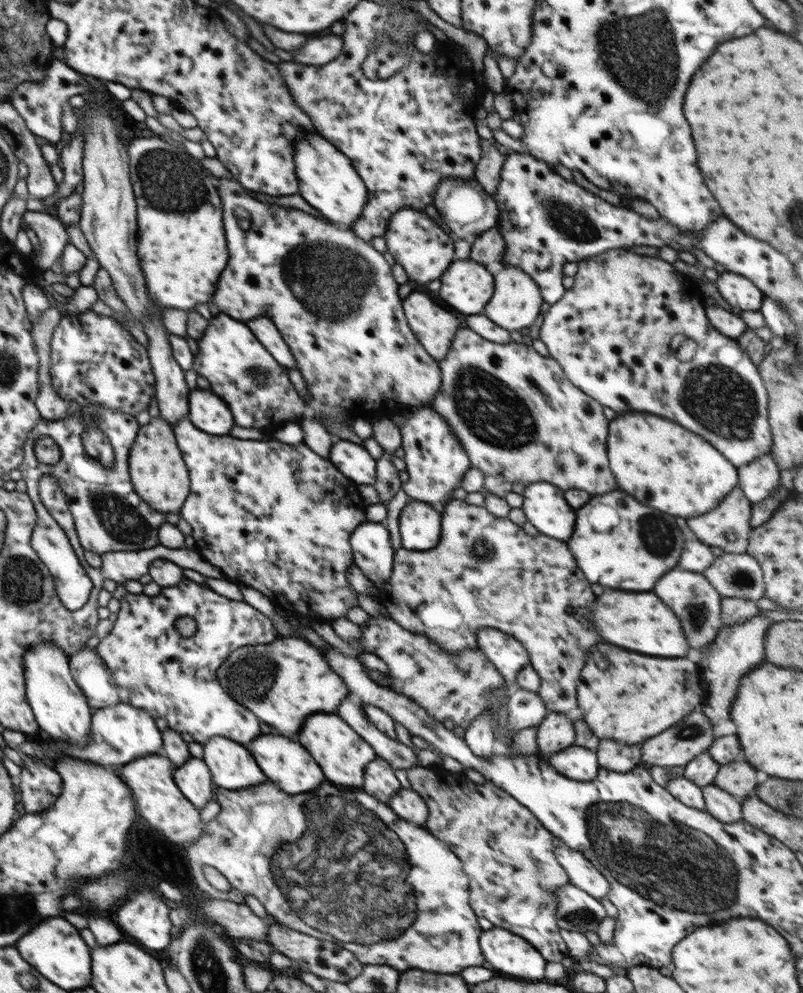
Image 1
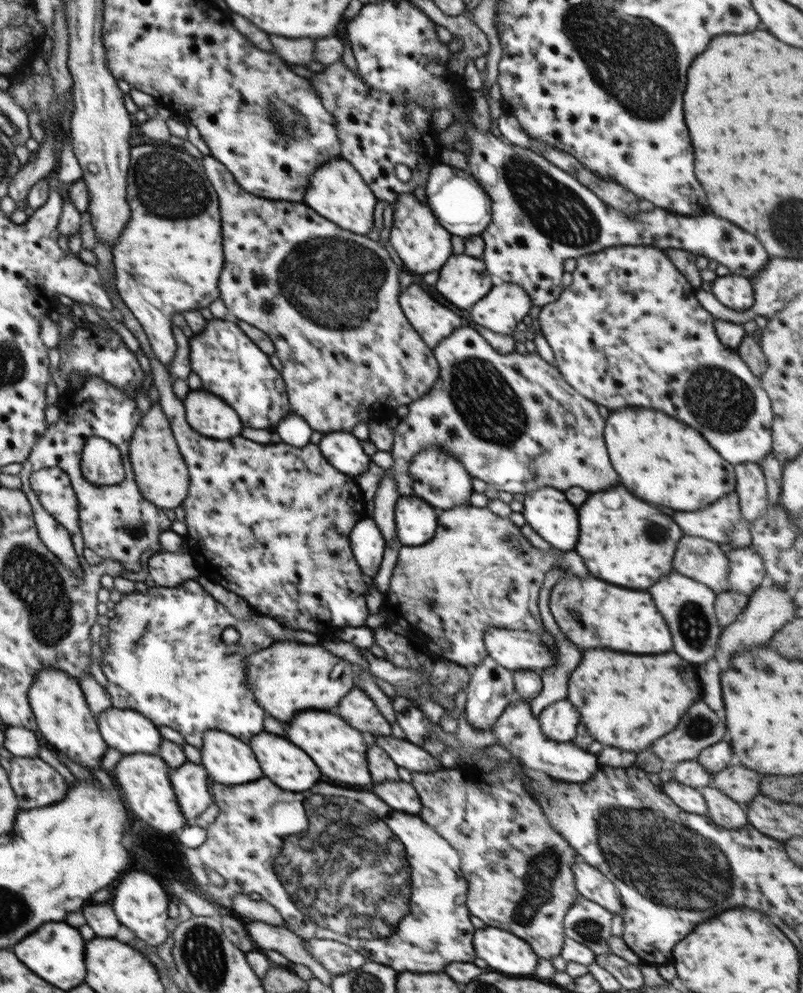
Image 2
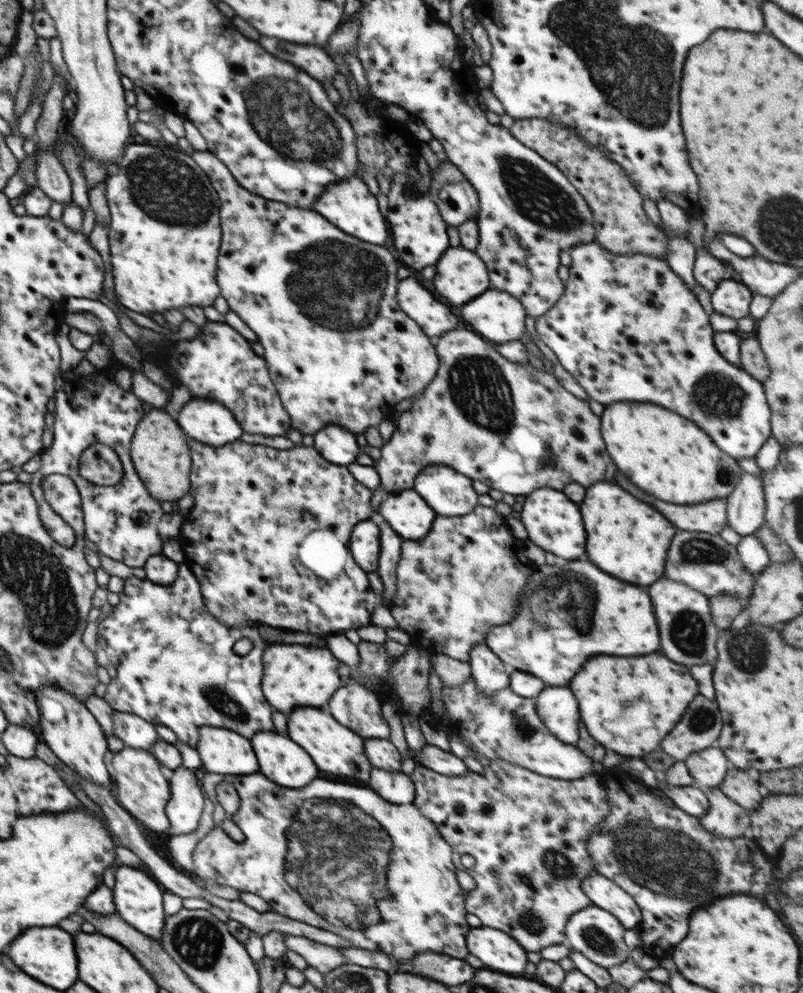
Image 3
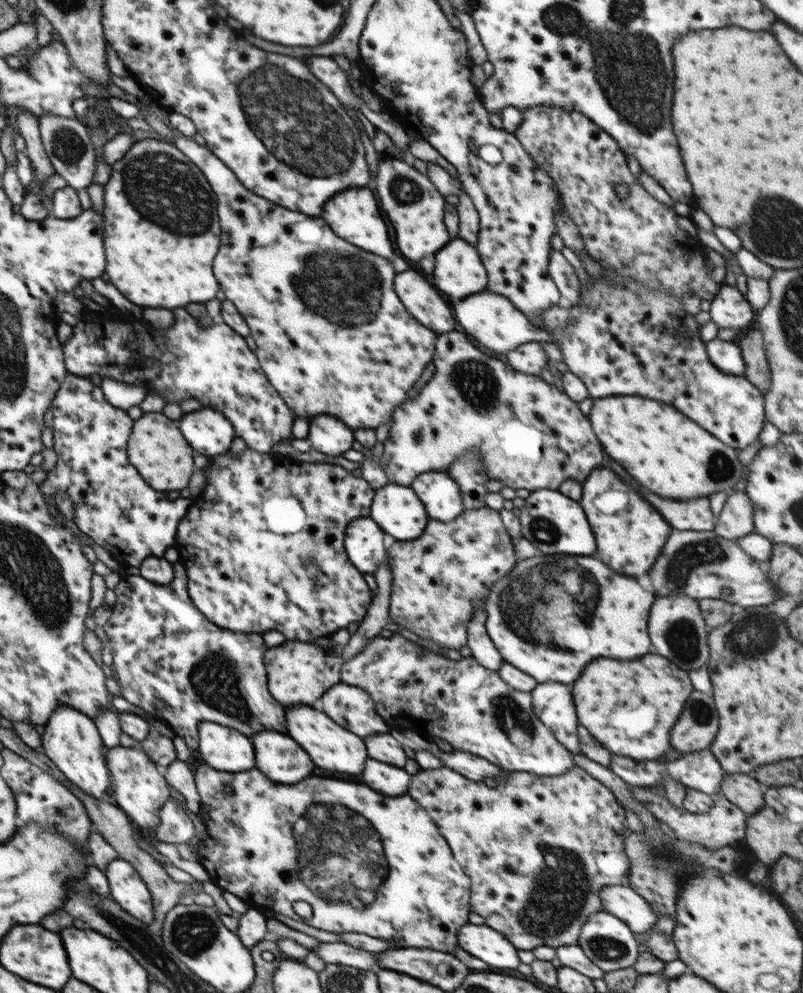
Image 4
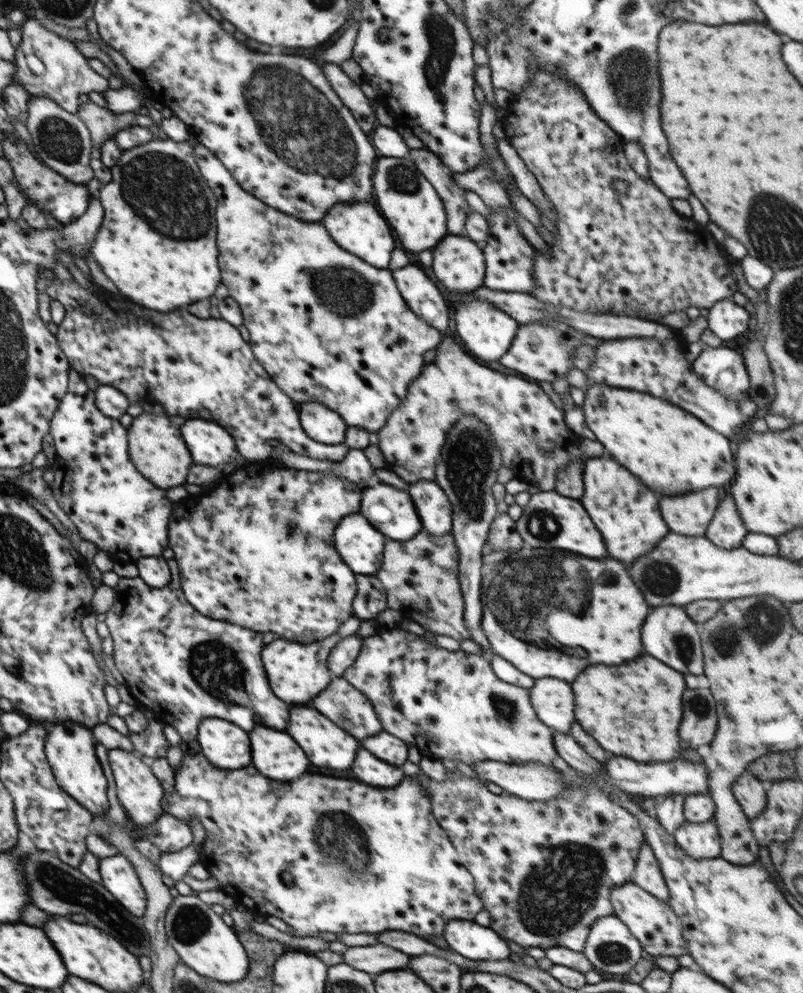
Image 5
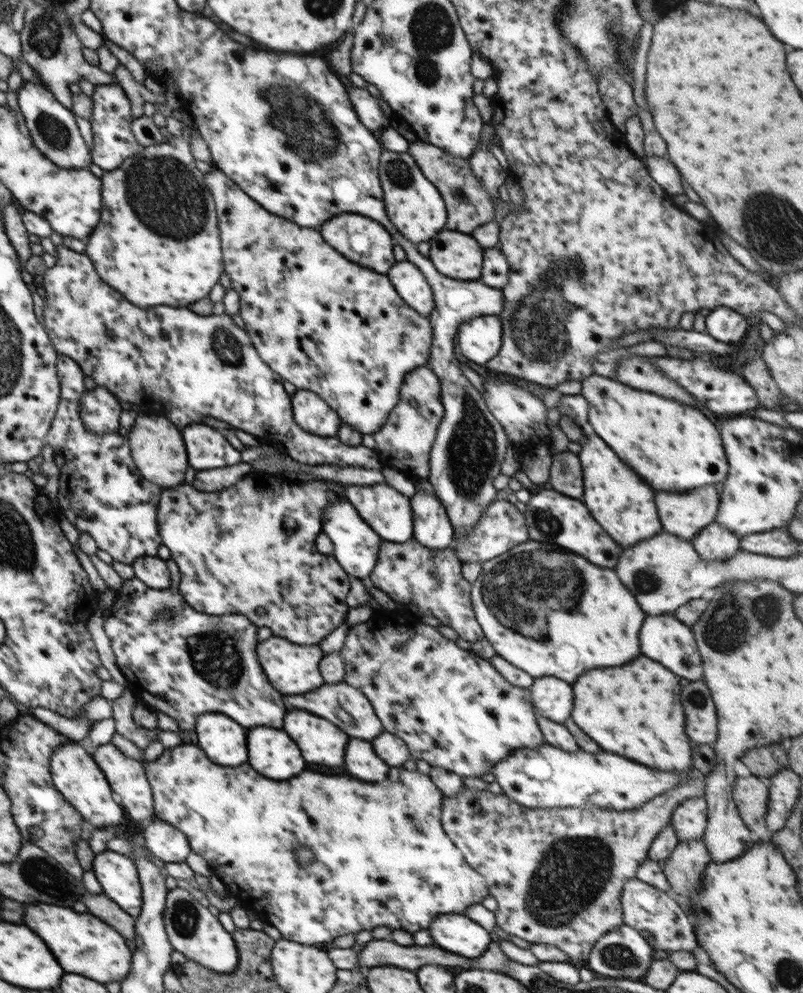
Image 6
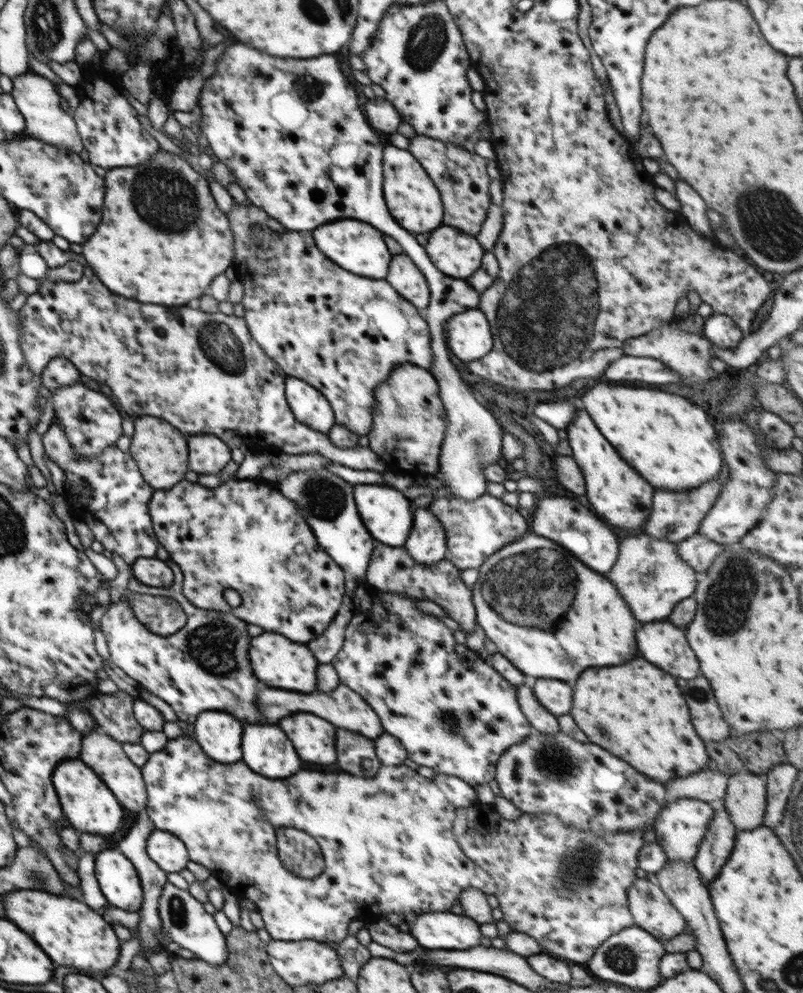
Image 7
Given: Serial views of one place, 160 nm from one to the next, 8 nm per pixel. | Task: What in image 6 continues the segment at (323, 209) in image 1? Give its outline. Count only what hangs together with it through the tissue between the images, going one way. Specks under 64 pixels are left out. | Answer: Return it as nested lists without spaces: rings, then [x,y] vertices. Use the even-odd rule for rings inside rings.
[[[342,213],[334,216],[334,220],[322,223],[319,228],[324,240],[342,256],[350,259],[360,266],[374,270],[380,274],[386,274],[394,266],[392,256],[392,238],[386,228],[382,228],[378,222],[356,213]]]

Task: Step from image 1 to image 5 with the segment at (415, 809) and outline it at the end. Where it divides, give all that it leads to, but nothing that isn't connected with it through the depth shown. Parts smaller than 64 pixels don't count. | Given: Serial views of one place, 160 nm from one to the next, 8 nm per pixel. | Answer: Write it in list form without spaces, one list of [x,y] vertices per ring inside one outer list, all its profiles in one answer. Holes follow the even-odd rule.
[[[360,748],[358,756],[356,756],[352,772],[364,784],[378,786],[378,788],[392,788],[392,786],[400,784],[405,777],[401,767],[378,760],[364,748]]]

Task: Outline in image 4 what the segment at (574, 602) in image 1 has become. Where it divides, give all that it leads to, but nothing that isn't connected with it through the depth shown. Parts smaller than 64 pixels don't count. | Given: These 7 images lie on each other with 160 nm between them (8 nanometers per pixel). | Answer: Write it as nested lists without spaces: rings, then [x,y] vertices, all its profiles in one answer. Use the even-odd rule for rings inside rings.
[[[482,507],[463,511],[450,522],[429,519],[424,532],[414,540],[391,540],[388,543],[388,566],[393,576],[389,619],[408,628],[426,640],[439,644],[445,651],[467,646],[468,623],[472,621],[477,604],[485,605],[494,583],[504,578],[519,561],[514,553],[515,540],[504,528],[499,511]]]

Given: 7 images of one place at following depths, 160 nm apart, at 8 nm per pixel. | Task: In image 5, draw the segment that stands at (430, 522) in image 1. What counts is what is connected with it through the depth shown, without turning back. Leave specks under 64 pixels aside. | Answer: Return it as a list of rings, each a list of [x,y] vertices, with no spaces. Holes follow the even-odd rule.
[[[377,482],[364,489],[359,512],[386,539],[404,542],[423,529],[409,492],[388,484]]]

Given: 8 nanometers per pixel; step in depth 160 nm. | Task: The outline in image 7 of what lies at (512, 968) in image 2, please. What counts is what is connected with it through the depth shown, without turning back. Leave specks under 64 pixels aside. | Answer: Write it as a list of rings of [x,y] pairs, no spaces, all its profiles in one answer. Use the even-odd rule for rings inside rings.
[[[450,911],[418,916],[410,932],[420,946],[432,950],[468,950],[478,946],[482,938],[480,926],[474,920]]]

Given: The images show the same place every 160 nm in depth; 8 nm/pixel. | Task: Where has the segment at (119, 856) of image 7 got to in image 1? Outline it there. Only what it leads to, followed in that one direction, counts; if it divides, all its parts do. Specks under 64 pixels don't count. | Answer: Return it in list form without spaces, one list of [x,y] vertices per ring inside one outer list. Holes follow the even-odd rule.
[[[144,886],[118,908],[116,922],[122,932],[128,930],[128,936],[144,948],[164,950],[172,940],[172,922],[168,914],[170,908],[160,896]]]

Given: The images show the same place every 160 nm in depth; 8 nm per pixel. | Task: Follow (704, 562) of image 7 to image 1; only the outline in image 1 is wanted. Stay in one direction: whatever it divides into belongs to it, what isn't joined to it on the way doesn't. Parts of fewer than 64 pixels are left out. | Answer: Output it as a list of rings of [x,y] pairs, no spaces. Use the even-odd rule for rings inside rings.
[[[770,453],[737,467],[738,487],[752,505],[772,496],[780,485],[780,468]]]

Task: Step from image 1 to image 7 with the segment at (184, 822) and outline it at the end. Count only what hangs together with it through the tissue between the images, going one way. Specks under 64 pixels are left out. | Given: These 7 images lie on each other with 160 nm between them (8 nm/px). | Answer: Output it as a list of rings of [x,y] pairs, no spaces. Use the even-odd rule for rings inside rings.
[[[96,723],[94,729],[95,731],[83,735],[78,758],[96,772],[124,808],[137,815],[147,808],[147,788],[141,773],[141,767],[136,766],[126,756],[120,742],[108,736]]]

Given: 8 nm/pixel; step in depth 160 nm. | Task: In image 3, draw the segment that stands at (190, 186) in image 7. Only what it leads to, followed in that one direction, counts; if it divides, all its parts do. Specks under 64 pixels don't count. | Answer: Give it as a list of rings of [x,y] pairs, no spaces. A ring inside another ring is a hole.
[[[130,144],[123,150],[118,166],[108,175],[104,187],[111,212],[108,240],[114,290],[124,308],[150,318],[154,312],[164,315],[170,308],[212,306],[221,294],[216,284],[221,201],[210,179],[190,154],[168,147]]]

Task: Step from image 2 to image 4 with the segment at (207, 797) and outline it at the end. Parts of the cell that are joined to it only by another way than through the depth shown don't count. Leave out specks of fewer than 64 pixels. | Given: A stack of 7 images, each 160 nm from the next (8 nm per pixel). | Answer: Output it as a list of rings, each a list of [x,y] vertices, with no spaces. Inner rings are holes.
[[[168,799],[160,809],[160,825],[156,827],[156,838],[166,844],[186,844],[195,836],[192,820],[186,814],[185,805],[176,799]]]

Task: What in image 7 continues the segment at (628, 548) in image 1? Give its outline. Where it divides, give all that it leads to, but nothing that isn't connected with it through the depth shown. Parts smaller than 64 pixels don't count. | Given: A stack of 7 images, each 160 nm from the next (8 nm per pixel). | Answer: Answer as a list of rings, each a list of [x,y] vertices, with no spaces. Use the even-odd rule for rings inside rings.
[[[584,408],[576,409],[576,417],[566,428],[568,442],[572,448],[572,458],[578,463],[585,480],[585,494],[594,513],[604,522],[620,528],[620,530],[640,530],[644,520],[648,520],[652,512],[652,494],[654,488],[632,470],[614,446],[604,440],[598,427]]]

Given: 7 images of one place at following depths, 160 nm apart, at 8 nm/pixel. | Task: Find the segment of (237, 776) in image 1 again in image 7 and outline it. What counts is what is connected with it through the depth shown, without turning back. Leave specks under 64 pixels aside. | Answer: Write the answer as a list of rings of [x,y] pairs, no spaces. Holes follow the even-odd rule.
[[[202,712],[194,722],[194,739],[216,762],[242,760],[242,724],[226,712]]]

